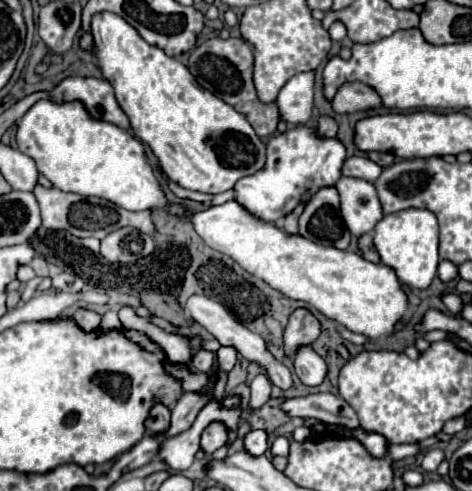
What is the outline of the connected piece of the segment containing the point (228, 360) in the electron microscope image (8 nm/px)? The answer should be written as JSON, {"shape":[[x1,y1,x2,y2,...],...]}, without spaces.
{"shape":[[220,347,220,349,218,349,220,369,230,371,230,369,236,365,236,359,238,359,238,351,236,351,234,347]]}

